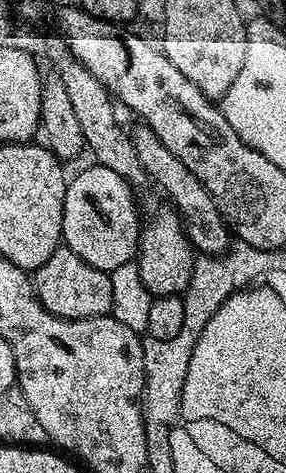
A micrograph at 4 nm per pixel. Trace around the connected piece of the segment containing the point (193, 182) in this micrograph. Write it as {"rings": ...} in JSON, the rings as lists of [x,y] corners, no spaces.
{"rings":[[[136,125],[136,128],[131,128],[130,134],[134,150],[138,153],[138,161],[142,161],[142,169],[146,169],[153,184],[157,183],[161,187],[159,190],[166,196],[167,202],[180,212],[193,248],[204,255],[223,255],[230,246],[230,228],[220,214],[214,197],[210,197],[198,177],[194,177],[194,173],[190,173],[190,169],[186,169],[186,165],[182,165],[182,161],[178,161],[178,157],[174,157],[174,153],[170,153],[162,141],[158,141],[158,133],[154,133],[154,129]]]}

